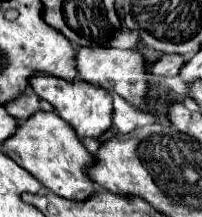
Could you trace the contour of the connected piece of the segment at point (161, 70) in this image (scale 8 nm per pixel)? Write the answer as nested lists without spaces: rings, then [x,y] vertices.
[[[162,54],[156,62],[148,66],[148,72],[154,76],[176,76],[182,64],[186,62],[186,56],[180,54]]]

